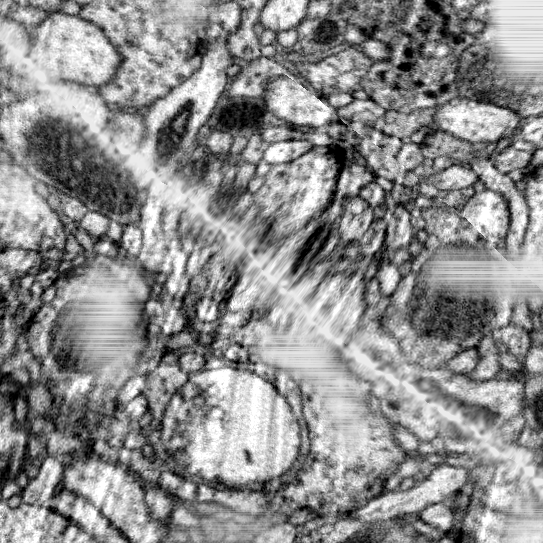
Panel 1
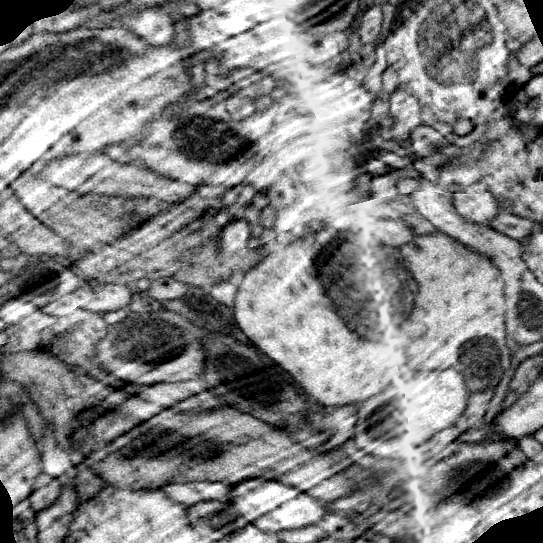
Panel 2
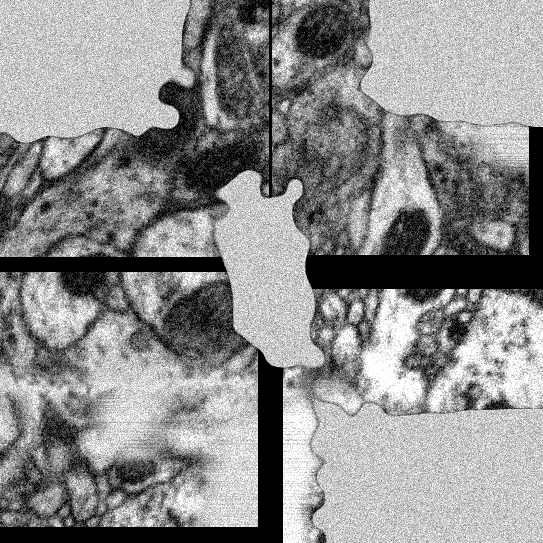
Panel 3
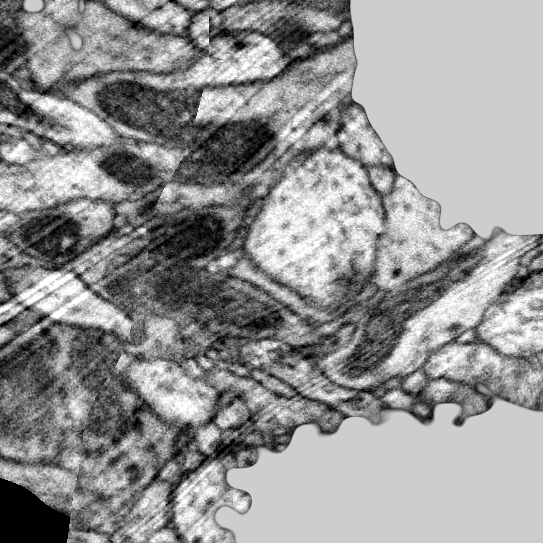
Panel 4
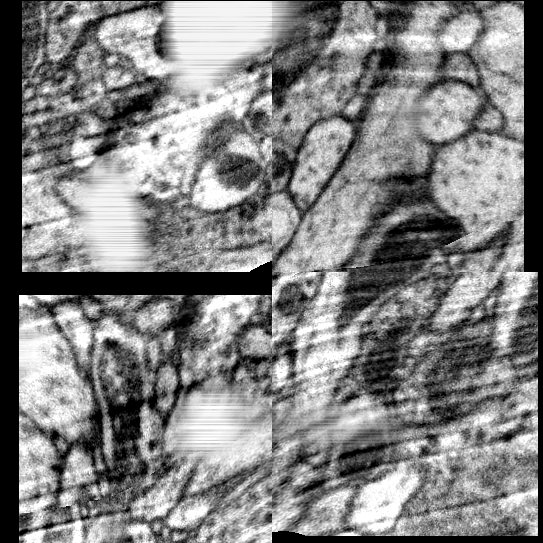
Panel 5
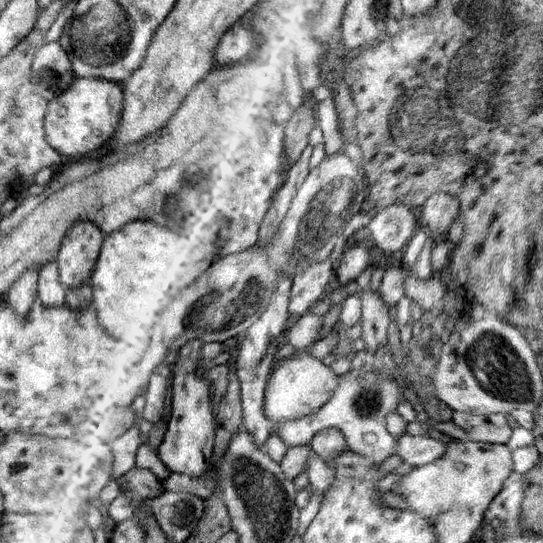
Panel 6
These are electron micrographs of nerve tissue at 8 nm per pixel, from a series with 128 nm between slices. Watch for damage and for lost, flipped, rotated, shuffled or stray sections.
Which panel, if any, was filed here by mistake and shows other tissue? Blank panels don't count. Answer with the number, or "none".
1

